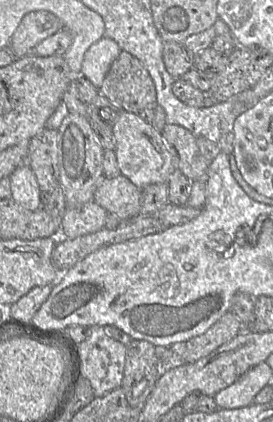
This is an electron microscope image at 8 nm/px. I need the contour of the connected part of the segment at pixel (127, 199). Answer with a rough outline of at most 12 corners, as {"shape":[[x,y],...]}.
{"shape":[[123,175],[103,178],[95,203],[122,221],[140,214],[142,189]]}

